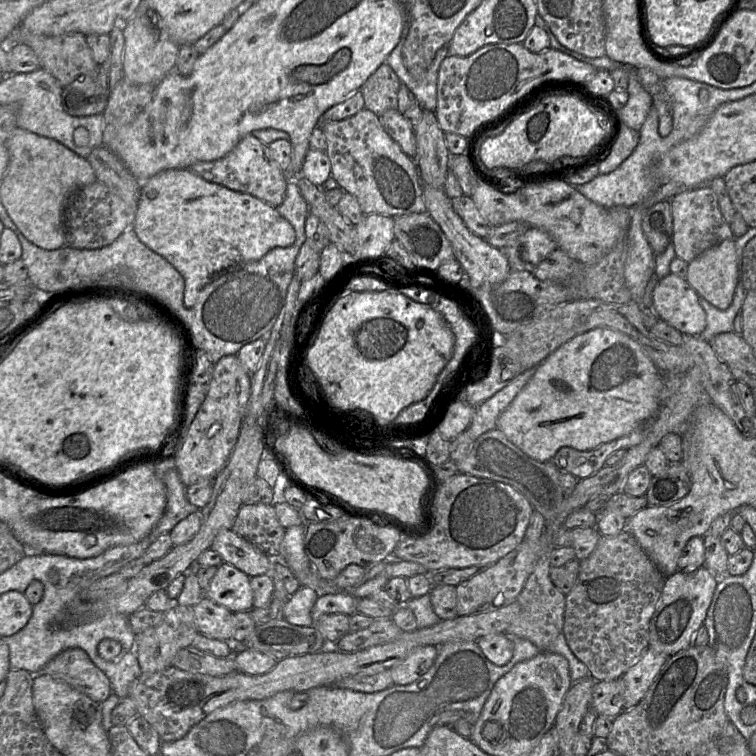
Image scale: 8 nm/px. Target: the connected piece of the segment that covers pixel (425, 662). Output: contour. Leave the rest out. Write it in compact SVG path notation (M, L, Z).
M422 646L414 650L403 662L391 669L394 685L407 685L425 674L434 664L437 646Z

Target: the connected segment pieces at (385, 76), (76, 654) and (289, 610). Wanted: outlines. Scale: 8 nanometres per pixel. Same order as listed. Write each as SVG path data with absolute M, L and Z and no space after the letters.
M386 63L381 64L361 86L364 108L377 116L390 109L397 109L400 80Z
M70 648L59 653L39 673L51 675L97 703L105 701L112 694L109 678L80 648Z
M301 586L284 605L282 617L297 626L314 625L311 611L318 597L319 593L316 590Z

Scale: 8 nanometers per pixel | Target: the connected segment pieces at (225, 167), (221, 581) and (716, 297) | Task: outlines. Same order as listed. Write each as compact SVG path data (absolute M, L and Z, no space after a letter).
M252 134L241 138L224 157L213 161L195 162L189 169L206 181L250 194L275 208L283 202L287 183L291 179L272 158L268 145L262 143Z
M222 562L205 591L205 596L231 612L251 611L254 593L250 576L235 566Z
M724 240L694 258L688 263L685 279L699 297L717 309L727 309L738 279L735 240Z

